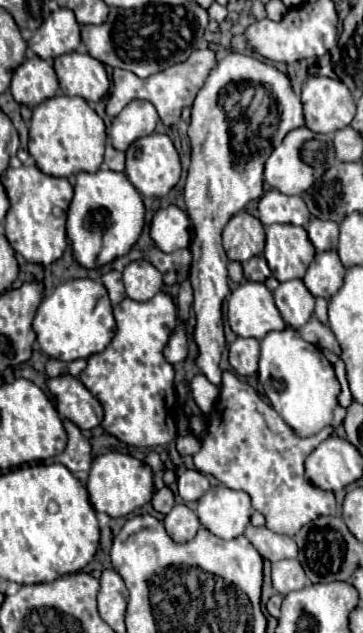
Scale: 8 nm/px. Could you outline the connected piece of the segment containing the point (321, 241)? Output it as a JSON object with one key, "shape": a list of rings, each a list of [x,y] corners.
{"shape":[[[311,219],[307,225],[307,233],[315,249],[329,251],[337,247],[337,237],[339,237],[339,225],[333,221],[321,221],[321,219]]]}

